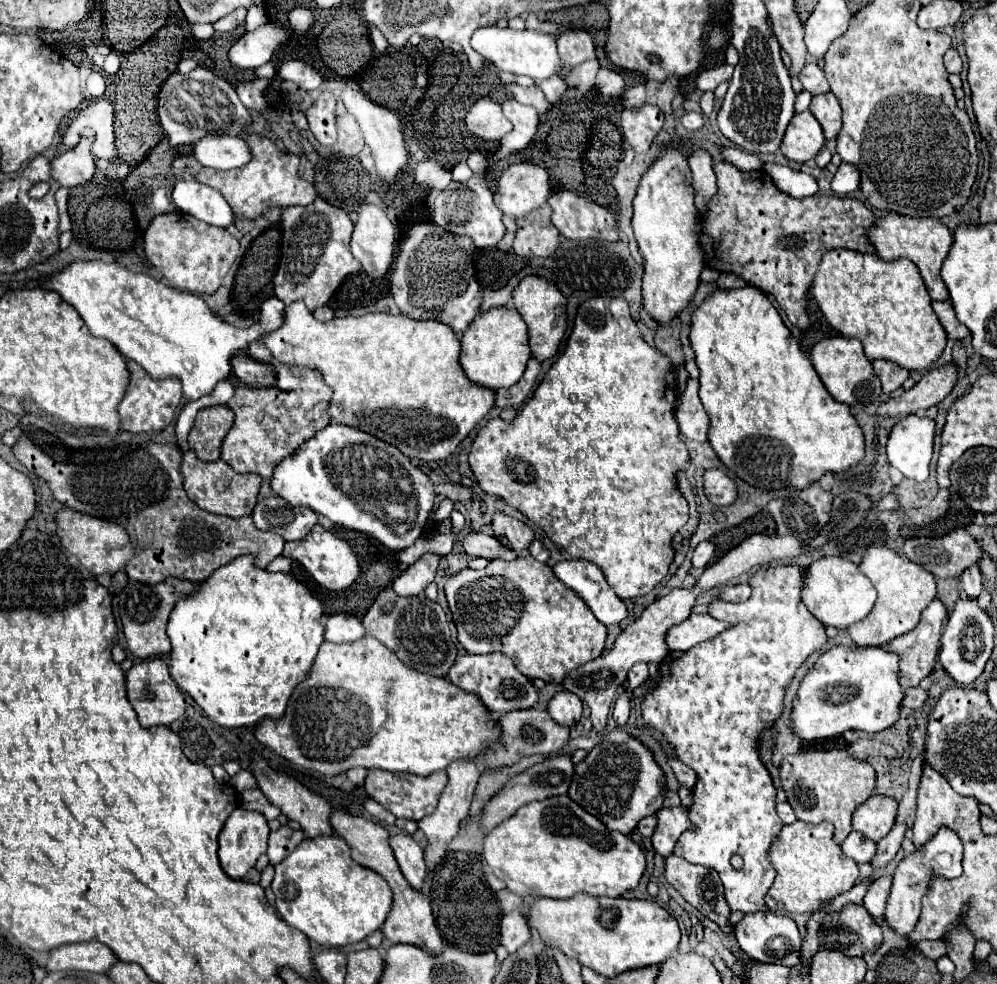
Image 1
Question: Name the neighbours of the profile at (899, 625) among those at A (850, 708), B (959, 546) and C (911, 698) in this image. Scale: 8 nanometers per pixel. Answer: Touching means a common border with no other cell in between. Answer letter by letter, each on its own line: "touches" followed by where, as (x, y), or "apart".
A: touches (869, 645)
B: touches (918, 564)
C: apart

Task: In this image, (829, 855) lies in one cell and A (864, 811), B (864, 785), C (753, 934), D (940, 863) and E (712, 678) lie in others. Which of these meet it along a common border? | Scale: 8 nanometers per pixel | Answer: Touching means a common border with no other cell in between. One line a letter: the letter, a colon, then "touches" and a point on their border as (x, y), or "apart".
A: apart
B: touches (819, 823)
C: touches (778, 912)
D: apart
E: touches (772, 867)

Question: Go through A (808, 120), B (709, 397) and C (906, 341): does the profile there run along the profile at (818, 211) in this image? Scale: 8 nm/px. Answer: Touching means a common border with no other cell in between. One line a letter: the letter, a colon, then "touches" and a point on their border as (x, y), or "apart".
A: apart
B: touches (764, 293)
C: touches (833, 249)

